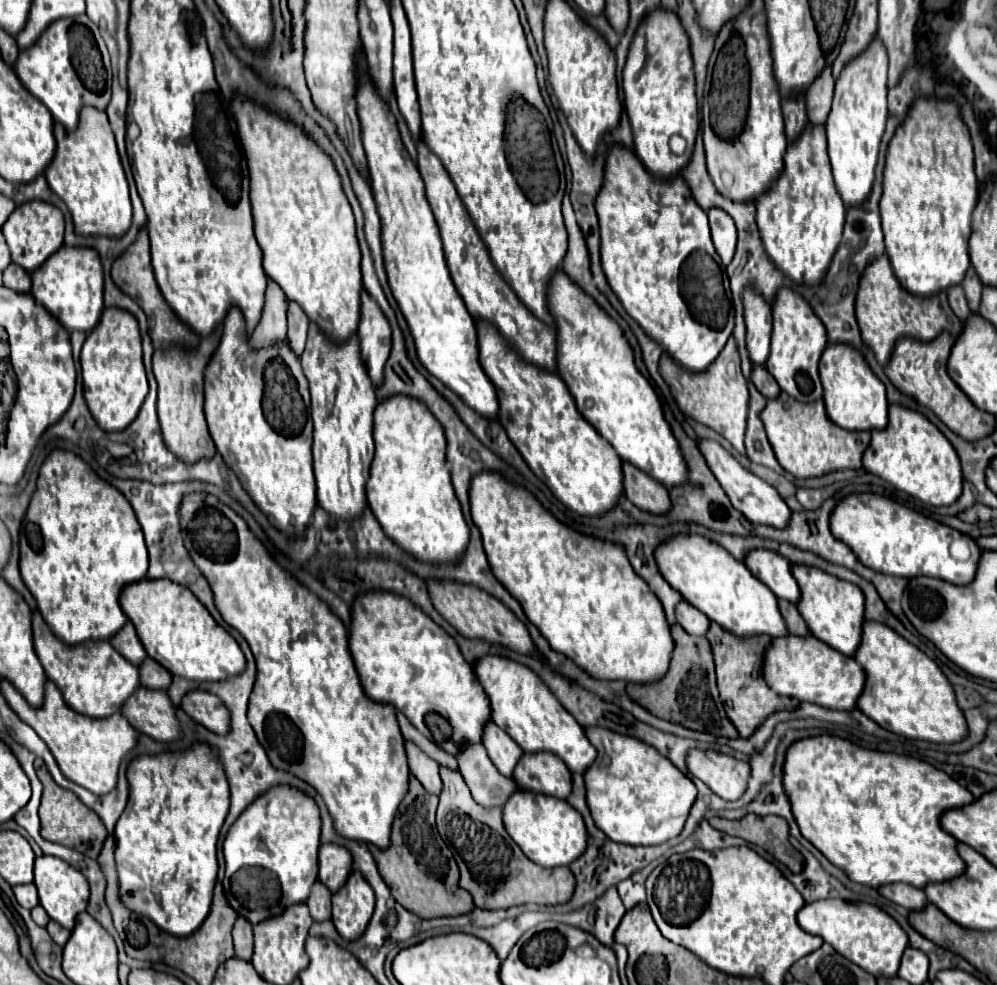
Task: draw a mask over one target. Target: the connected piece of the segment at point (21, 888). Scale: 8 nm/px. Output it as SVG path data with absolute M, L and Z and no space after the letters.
M27 883L27 885L15 885L15 887L13 887L13 893L15 893L15 897L17 897L19 905L21 905L21 907L25 907L25 909L33 909L33 907L39 903L35 883Z

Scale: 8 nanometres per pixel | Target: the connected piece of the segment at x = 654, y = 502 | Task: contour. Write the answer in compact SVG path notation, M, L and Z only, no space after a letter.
M621 461L621 467L623 467L623 491L631 503L649 513L669 511L669 493L665 485L661 485L657 479L649 477L647 473L643 473L641 469L627 461Z

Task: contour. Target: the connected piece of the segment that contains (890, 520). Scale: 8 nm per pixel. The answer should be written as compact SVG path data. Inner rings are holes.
M851 493L843 497L829 517L831 533L845 541L853 553L857 553L859 561L873 571L899 575L899 577L937 577L949 581L953 585L967 585L973 581L981 549L969 537L951 529L935 519L929 519L885 495L877 493ZM953 539L965 539L969 543L971 555L967 561L957 561L951 557L949 547Z

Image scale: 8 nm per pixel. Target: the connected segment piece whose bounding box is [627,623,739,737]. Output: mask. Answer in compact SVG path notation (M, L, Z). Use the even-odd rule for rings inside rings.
M671 625L671 635L675 641L675 649L671 655L669 671L655 683L627 683L627 693L633 701L643 705L659 719L667 719L671 723L681 723L689 729L707 731L719 737L739 737L737 729L725 715L723 703L719 699L717 683L715 683L715 665L713 653L707 637L695 637L685 633L681 625Z

